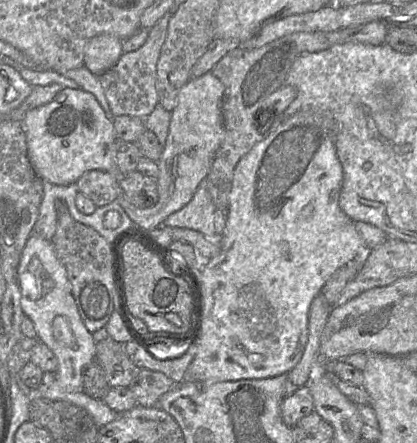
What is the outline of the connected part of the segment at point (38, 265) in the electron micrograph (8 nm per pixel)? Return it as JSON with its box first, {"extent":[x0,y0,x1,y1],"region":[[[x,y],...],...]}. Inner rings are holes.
{"extent":[17,233,96,392],"region":[[[32,233],[21,252],[17,267],[20,306],[33,323],[37,338],[46,344],[58,360],[57,382],[66,392],[82,391],[83,367],[95,360],[96,343],[80,318],[71,293],[71,284],[50,240]]]}

